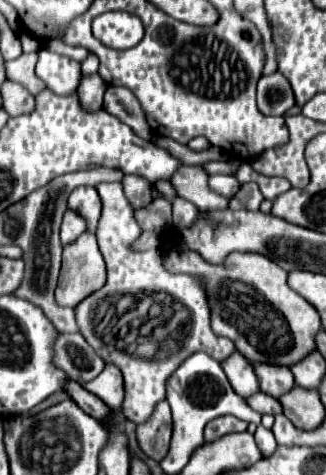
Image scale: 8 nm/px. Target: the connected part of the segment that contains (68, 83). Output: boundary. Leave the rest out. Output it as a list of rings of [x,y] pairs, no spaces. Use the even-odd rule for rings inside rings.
[[[41,47],[35,75],[41,77],[41,81],[57,95],[69,95],[79,85],[81,65],[69,57],[51,53],[45,47]]]

